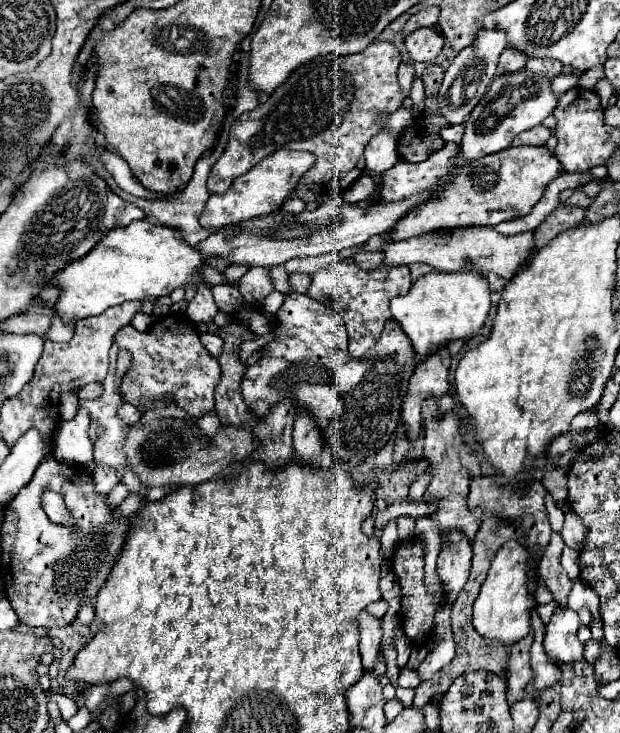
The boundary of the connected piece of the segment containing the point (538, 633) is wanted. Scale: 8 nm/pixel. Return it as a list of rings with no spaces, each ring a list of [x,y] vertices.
[[[531,611],[531,629],[533,629],[533,645],[531,645],[531,667],[535,671],[535,681],[531,681],[525,687],[525,693],[529,697],[533,697],[533,693],[539,693],[547,687],[553,687],[559,679],[561,679],[561,669],[557,665],[553,665],[547,657],[547,653],[543,651],[543,635],[545,635],[545,625],[539,619],[537,611]]]

